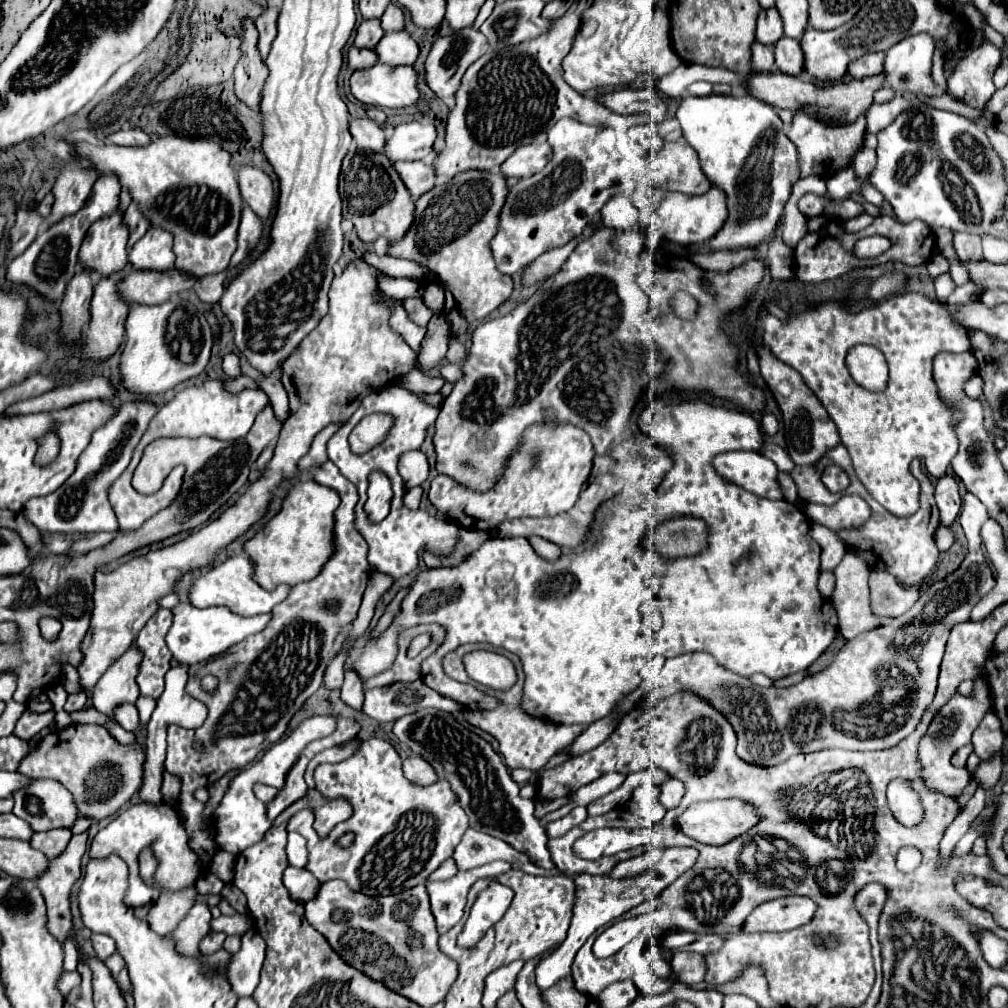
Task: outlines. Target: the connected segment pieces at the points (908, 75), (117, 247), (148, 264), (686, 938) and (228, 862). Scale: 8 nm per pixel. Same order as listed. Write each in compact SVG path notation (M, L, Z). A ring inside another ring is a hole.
M916 34L892 46L884 60L888 84L902 94L936 96L936 84L930 76L932 54L934 40L928 34Z
M114 212L110 218L94 222L78 254L80 268L94 270L100 278L124 270L124 266L128 264L126 242L128 232L126 226L122 226L120 212Z
M150 228L130 250L130 264L134 270L172 270L174 268L172 234L160 228Z
M672 932L664 938L664 942L668 942L666 946L680 946L680 944L690 944L696 940L696 934L692 932Z
M218 852L216 856L214 856L214 862L210 864L210 872L212 874L216 874L222 882L232 882L232 878L234 878L234 856L230 856L230 854L226 854L226 852Z

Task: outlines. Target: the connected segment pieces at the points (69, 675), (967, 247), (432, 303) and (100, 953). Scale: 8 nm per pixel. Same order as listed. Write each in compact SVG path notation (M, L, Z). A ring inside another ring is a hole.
M64 664L62 668L63 682L68 694L76 693L82 690L80 687L80 676L75 667L70 664Z
M956 232L954 234L954 250L960 256L960 260L966 260L966 262L982 260L982 242L980 242L978 234Z
M432 282L432 284L426 286L426 292L424 292L422 300L424 300L424 304L426 304L432 312L442 310L442 306L444 306L444 290L440 288L440 284L434 284L434 282Z
M92 934L90 940L92 940L92 948L100 960L106 960L116 950L116 942L106 934Z

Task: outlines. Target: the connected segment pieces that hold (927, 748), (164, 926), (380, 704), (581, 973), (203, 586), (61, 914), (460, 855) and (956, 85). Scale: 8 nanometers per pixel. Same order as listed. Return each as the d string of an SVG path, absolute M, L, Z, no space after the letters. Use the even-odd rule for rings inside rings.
M978 678L978 680L974 680L974 692L970 696L962 696L960 692L954 694L950 698L950 702L946 702L946 706L942 706L940 712L934 716L934 720L928 726L928 732L920 738L920 744L918 744L918 762L922 766L920 778L930 792L938 792L948 798L958 797L962 794L969 782L970 775L965 768L952 768L950 758L958 748L962 748L970 742L974 728L986 716L988 710L990 710L988 684L984 684L984 680Z
M188 888L184 892L164 892L146 916L150 930L156 930L156 934L162 934L162 936L174 930L176 924L184 918L184 914L194 904L196 894L198 892L194 888Z
M422 680L398 682L366 692L366 716L378 722L394 722L404 714L412 714L422 708L438 708L444 712L462 712L462 706L452 698L430 690Z
M610 923L592 934L586 940L586 944L578 950L576 960L574 960L574 984L582 994L586 994L590 998L598 998L606 986L614 984L618 980L630 978L630 972L626 974L626 970L632 966L628 966L626 952L620 950L618 954L614 954L610 958L596 958L592 952L595 939L608 927L610 927Z
M230 556L226 558L222 564L214 566L212 570L208 570L206 574L198 576L190 588L190 604L198 606L198 608L210 608L210 606L226 606L230 608L234 614L238 616L256 616L256 614L264 614L270 612L276 604L280 604L288 592L290 586L278 586L276 590L268 592L264 588L260 588L252 578L252 562L248 556Z
M80 834L80 836L72 836L66 850L54 858L54 860L48 860L50 866L46 866L46 874L38 874L36 878L36 884L38 888L42 890L44 894L44 900L46 900L46 908L48 908L48 930L50 934L54 934L58 938L58 942L66 940L68 936L74 936L72 932L72 914L70 914L70 902L68 902L68 894L70 894L70 888L72 884L80 878L82 874L82 868L80 868L80 860L86 852L86 842L88 842L88 834Z
M466 830L462 836L462 842L456 846L452 854L458 870L470 870L478 868L482 864L494 862L494 860L506 860L513 865L514 869L521 870L534 876L552 876L554 872L542 870L536 864L532 864L530 859L504 842L496 842L496 838L484 836L476 830Z
M984 42L980 48L970 50L948 76L948 92L964 100L968 106L982 110L994 94L992 74L1000 64L1000 48Z

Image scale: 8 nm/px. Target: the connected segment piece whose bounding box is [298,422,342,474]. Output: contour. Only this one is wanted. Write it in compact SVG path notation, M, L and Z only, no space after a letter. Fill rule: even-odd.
M334 422L334 424L326 426L326 430L320 430L320 432L316 434L316 438L314 438L314 442L312 442L312 446L310 446L310 450L308 450L308 454L298 462L298 468L300 468L302 474L304 474L308 468L320 466L322 462L328 460L328 456L326 456L326 442L334 436L334 432L336 432L340 426L342 426L340 422Z

